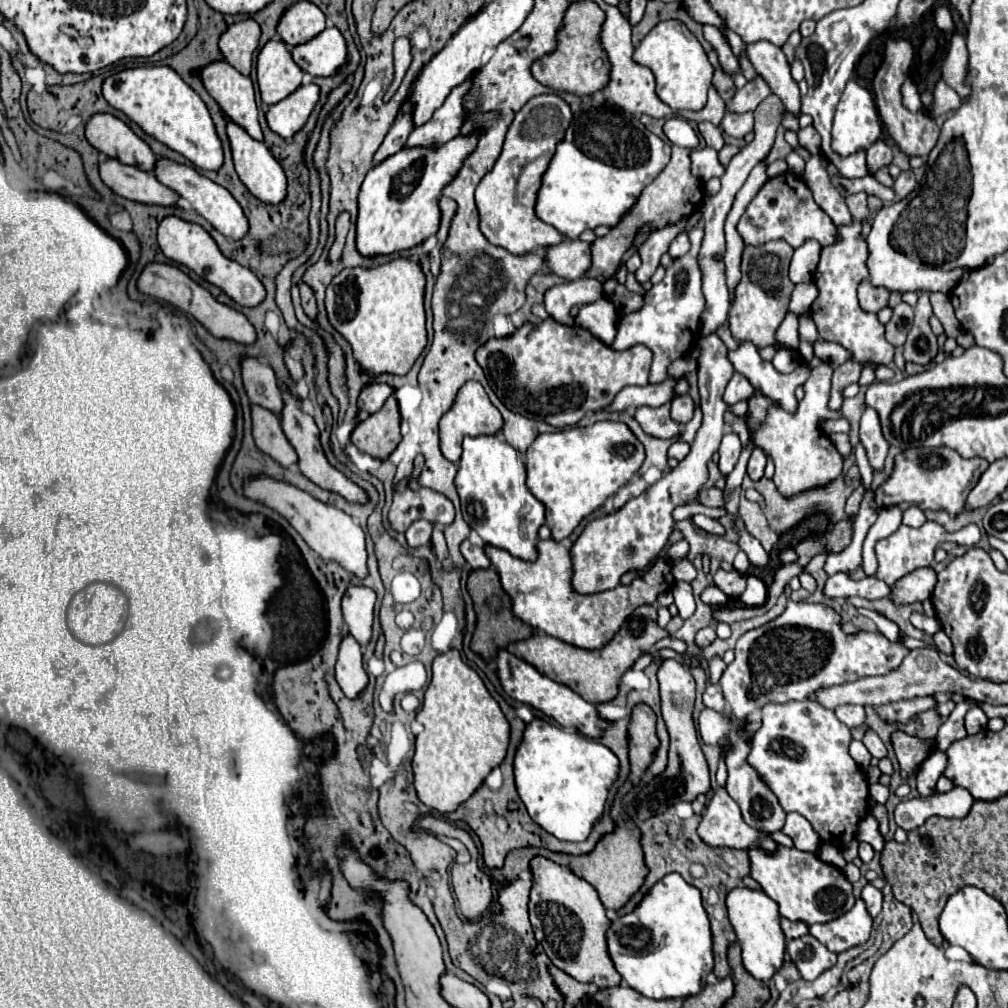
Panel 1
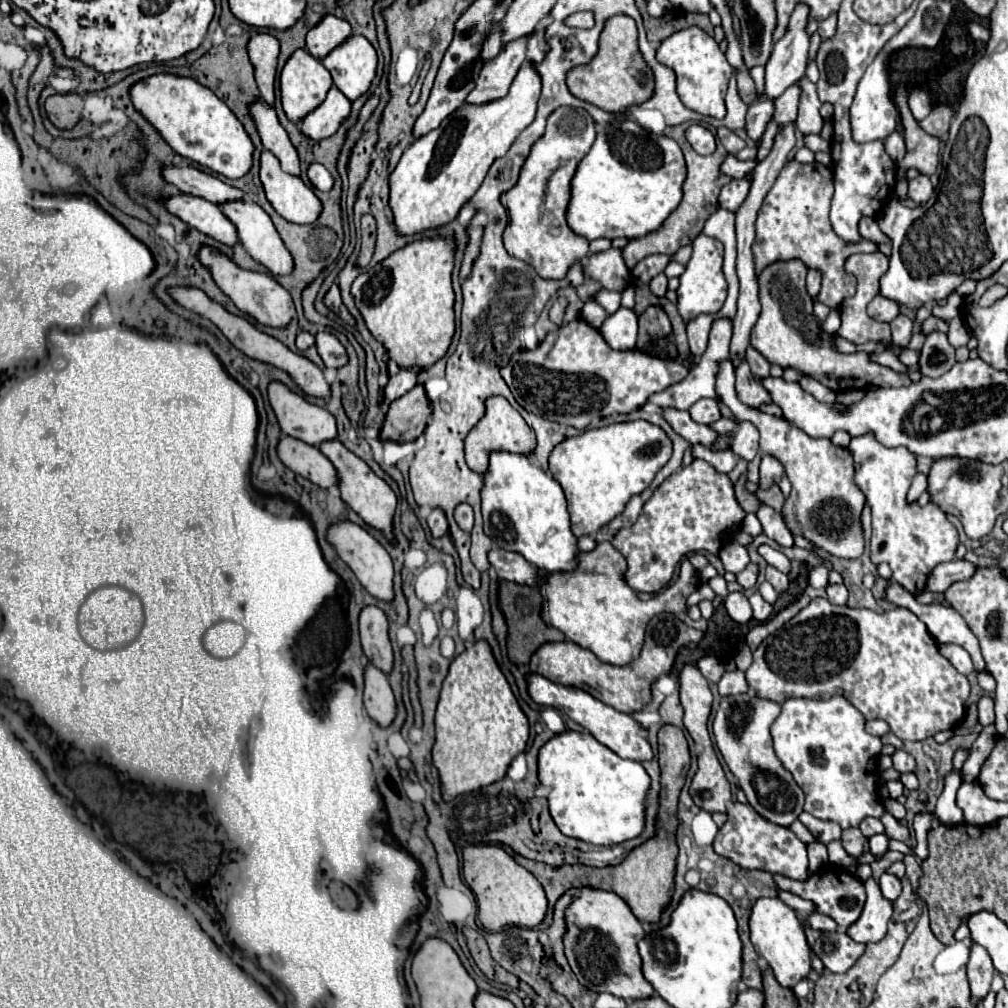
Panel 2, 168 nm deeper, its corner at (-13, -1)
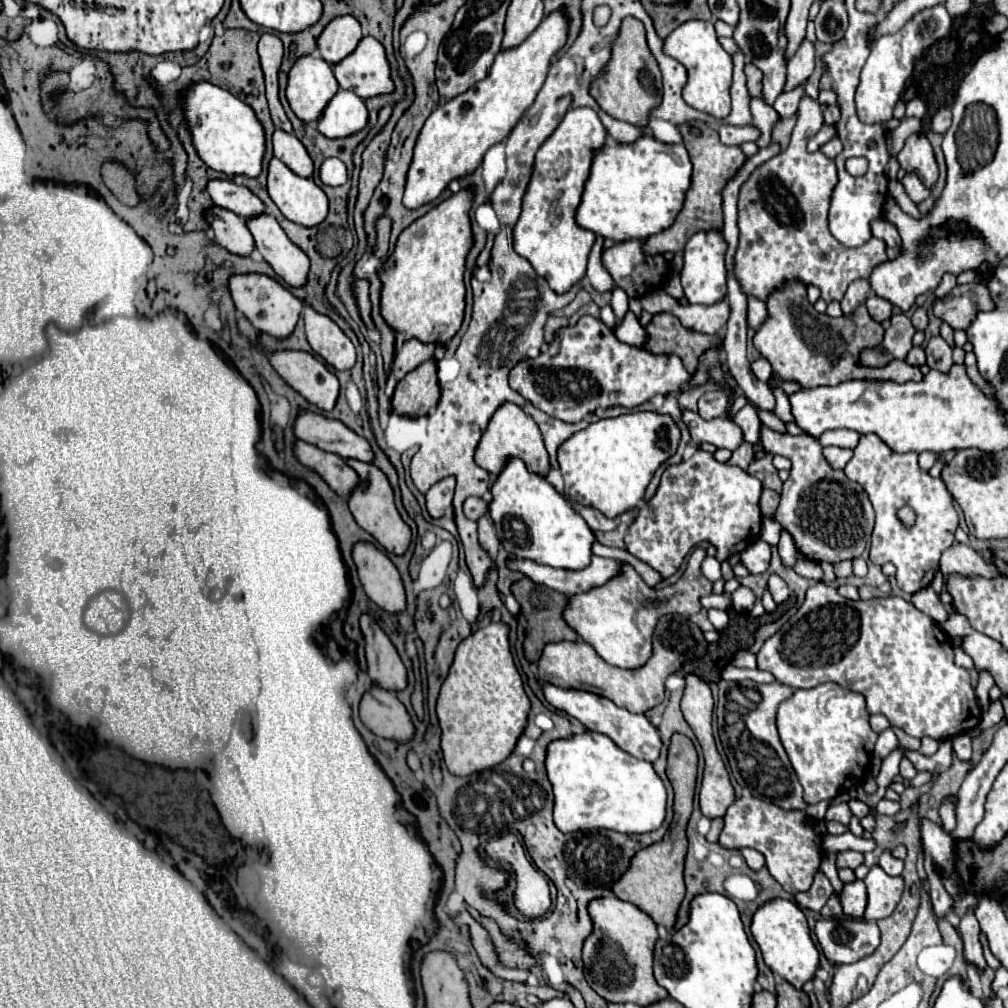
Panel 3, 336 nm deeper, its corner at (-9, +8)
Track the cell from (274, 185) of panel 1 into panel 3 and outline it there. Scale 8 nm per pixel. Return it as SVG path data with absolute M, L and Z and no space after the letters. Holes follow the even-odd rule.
M275 156L269 160L269 172L267 172L267 192L271 196L271 200L277 204L277 208L281 210L281 214L301 226L317 226L325 220L327 216L327 196L325 192L311 180L311 178L303 178L293 174L281 160L277 160Z

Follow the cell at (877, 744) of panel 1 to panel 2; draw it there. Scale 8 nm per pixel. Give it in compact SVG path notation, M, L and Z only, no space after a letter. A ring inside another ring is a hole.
M895 751L893 755L893 767L899 771L899 773L913 773L915 771L915 759L907 753L907 751Z

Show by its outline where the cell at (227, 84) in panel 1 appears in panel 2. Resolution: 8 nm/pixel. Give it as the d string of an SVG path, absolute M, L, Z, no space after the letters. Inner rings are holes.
M257 101L251 105L251 115L253 115L257 131L261 135L263 147L281 161L281 167L285 173L299 177L301 167L299 167L297 149L293 147L287 131L281 127L281 123L275 115L275 109L269 107L265 101Z

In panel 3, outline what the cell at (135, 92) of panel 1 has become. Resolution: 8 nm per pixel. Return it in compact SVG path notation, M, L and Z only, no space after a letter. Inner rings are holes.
M193 82L179 92L179 104L185 116L185 124L191 132L193 146L199 158L213 170L227 176L259 176L261 158L265 150L265 134L261 122L257 122L253 110L237 100L227 90L209 82Z

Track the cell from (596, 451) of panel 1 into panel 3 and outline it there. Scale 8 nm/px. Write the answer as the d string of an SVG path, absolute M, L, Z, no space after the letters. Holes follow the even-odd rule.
M629 412L589 424L557 448L565 496L581 506L597 508L607 518L635 508L659 464L675 454L679 438L675 422L655 412Z

